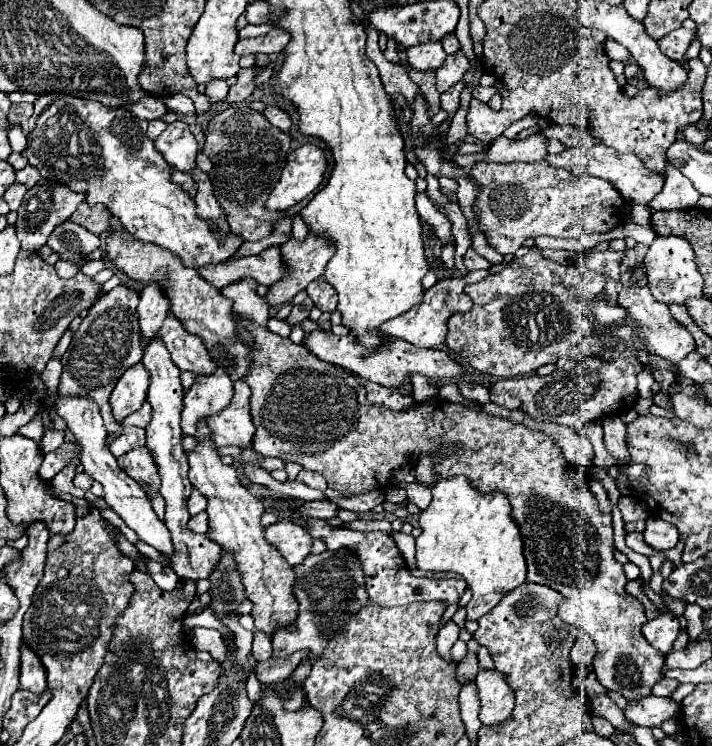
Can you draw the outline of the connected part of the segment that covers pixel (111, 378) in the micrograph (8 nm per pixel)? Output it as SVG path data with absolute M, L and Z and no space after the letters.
M118 285L110 293L106 293L92 309L88 309L88 315L82 319L78 331L74 333L74 339L68 347L68 351L62 355L62 379L58 387L58 395L76 395L76 397L92 397L102 411L104 427L108 433L118 433L120 437L110 445L110 451L114 455L122 455L130 451L132 447L142 447L146 441L144 429L138 427L124 427L118 425L110 413L108 395L112 393L116 381L122 377L122 373L140 363L140 357L144 353L144 345L140 341L138 333L138 317L136 317L136 305L138 305L138 291L128 289L124 285Z

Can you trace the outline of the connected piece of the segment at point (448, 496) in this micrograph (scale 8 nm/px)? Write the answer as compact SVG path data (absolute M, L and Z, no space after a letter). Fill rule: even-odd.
M460 475L440 479L432 489L432 503L420 513L422 535L416 539L416 567L460 575L472 591L472 599L466 605L466 617L472 621L486 615L504 593L526 581L522 539L510 511L512 507L504 493L482 495Z

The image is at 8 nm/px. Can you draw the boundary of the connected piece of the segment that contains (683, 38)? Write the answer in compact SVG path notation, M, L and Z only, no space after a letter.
M680 27L680 29L668 33L664 39L660 39L658 47L660 47L660 51L666 57L670 57L674 61L682 61L684 53L686 53L690 41L692 41L692 37L694 37L694 31L688 31L684 27Z

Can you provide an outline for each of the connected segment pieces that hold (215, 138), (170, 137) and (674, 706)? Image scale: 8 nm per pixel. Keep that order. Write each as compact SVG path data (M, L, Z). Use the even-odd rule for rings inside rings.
M228 103L226 111L218 113L206 129L206 141L202 151L212 161L212 171L208 173L208 177L212 181L212 187L216 189L216 199L220 201L220 205L224 205L224 215L232 233L242 235L244 241L256 241L256 239L268 237L274 223L284 217L284 213L266 211L264 203L268 199L270 187L274 187L280 177L288 149L290 149L290 137L284 131L270 125L264 115L260 115L258 111L252 111L246 103Z
M174 121L170 123L160 137L154 139L156 151L162 153L162 157L176 169L180 171L192 171L196 167L194 157L198 153L198 143L188 129L184 121Z
M642 697L636 701L628 701L628 707L624 709L626 721L630 721L636 727L660 727L664 719L676 717L680 703L672 701L670 697Z

